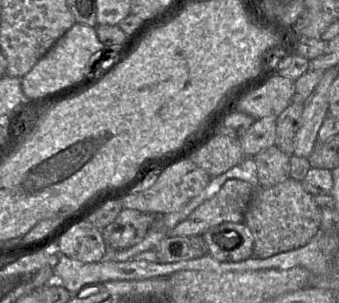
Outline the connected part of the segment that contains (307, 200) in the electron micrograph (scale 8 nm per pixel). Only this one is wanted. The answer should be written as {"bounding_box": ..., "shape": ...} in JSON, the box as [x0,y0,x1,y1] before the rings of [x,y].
{"bounding_box":[244,178,321,259],"shape":[[[292,178],[272,187],[256,187],[244,216],[244,224],[253,237],[253,256],[259,259],[303,247],[315,236],[320,223],[321,208],[316,204],[314,197],[304,190],[301,182]]]}

